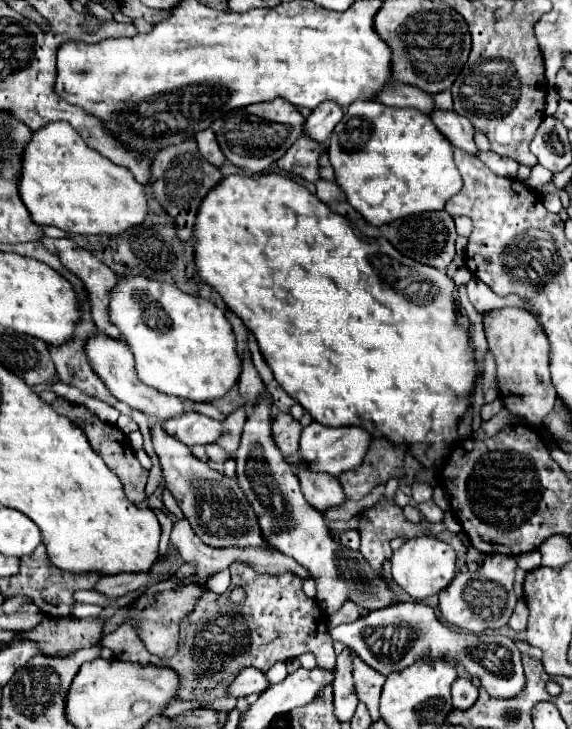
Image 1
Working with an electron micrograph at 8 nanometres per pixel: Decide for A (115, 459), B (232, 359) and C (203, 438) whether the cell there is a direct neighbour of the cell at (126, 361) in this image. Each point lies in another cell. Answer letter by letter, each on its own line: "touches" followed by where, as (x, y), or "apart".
A: apart
B: touches (143, 380)
C: touches (174, 418)

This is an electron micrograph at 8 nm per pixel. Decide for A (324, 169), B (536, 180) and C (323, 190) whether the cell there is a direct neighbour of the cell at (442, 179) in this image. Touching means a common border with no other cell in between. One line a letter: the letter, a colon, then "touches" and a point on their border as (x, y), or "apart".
A: touches (331, 165)
B: apart
C: touches (340, 190)

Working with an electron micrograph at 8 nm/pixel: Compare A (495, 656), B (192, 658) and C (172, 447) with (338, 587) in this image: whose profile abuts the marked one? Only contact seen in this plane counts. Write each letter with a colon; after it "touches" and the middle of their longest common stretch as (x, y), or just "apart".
A: touches (382, 607)
B: touches (320, 607)
C: touches (253, 511)

